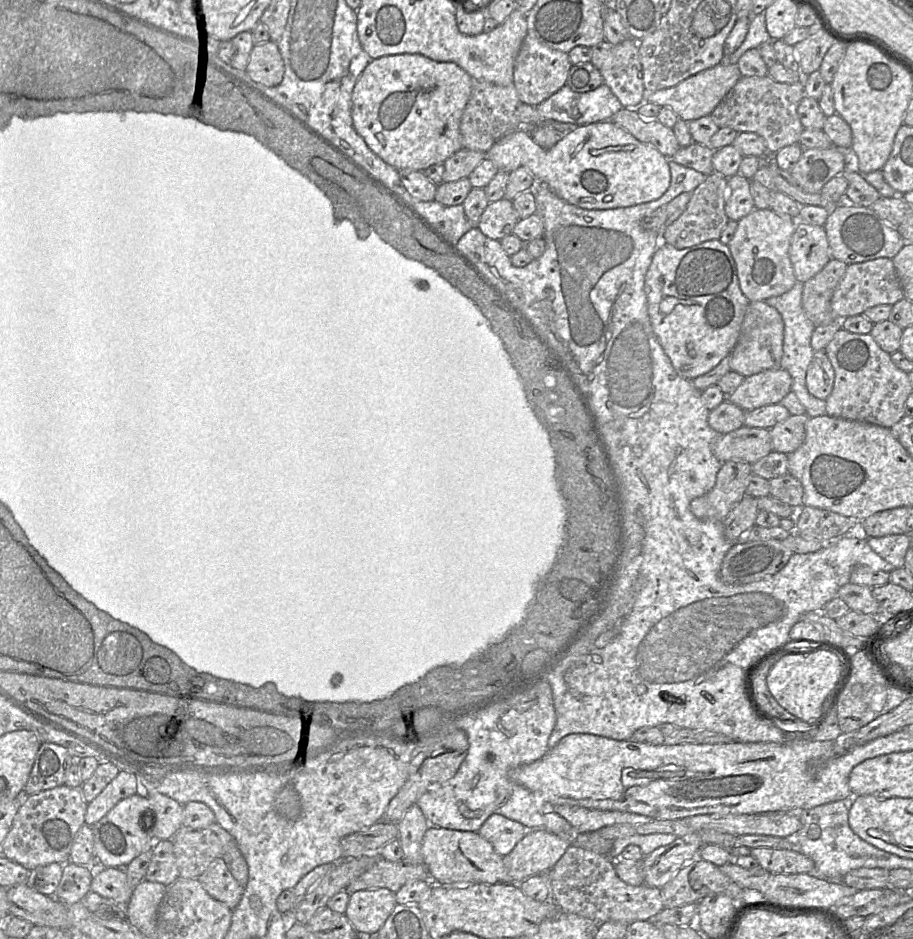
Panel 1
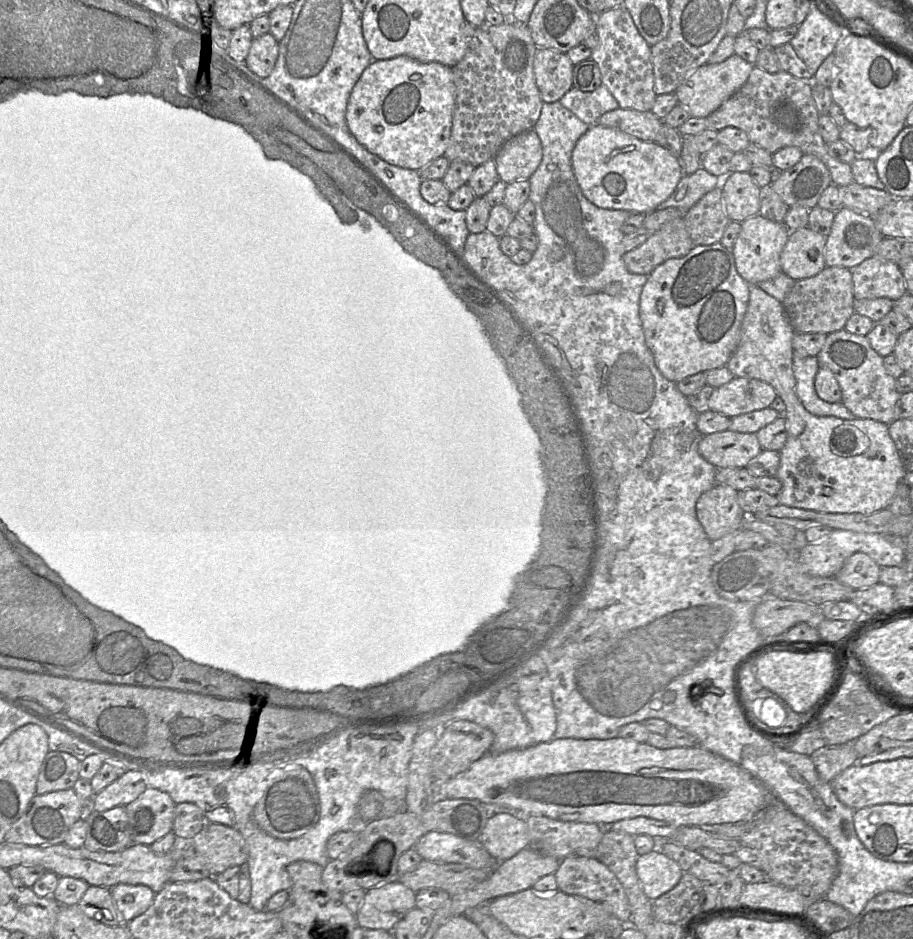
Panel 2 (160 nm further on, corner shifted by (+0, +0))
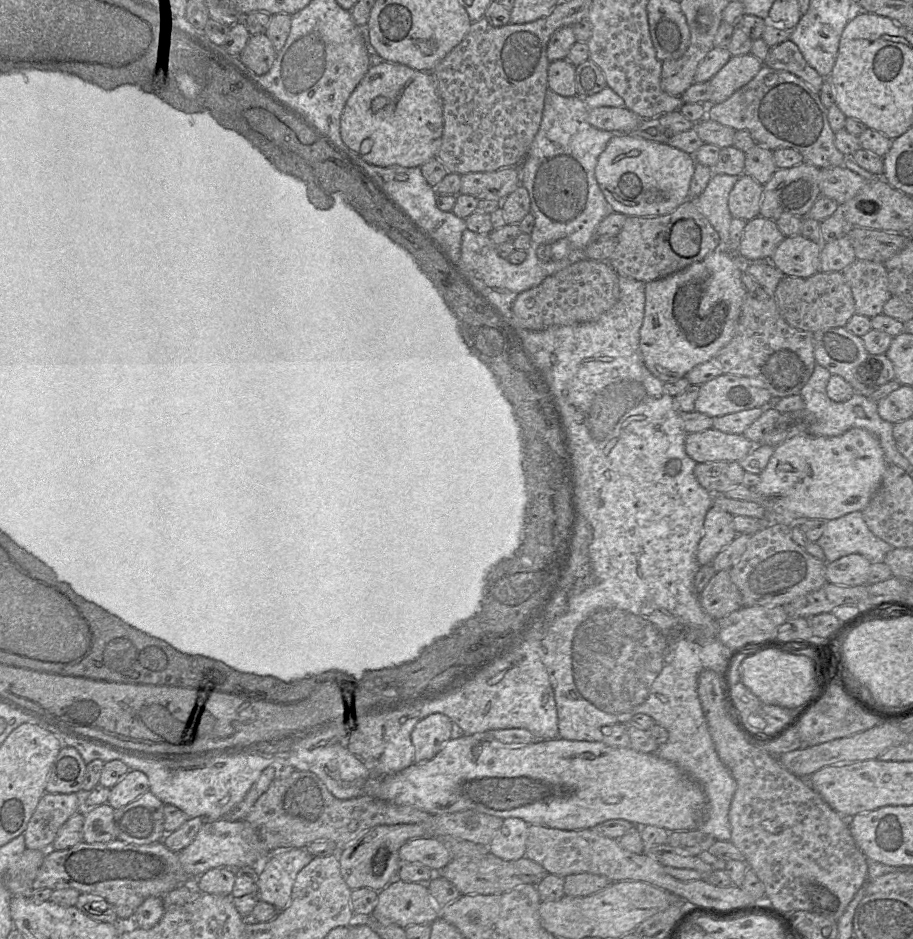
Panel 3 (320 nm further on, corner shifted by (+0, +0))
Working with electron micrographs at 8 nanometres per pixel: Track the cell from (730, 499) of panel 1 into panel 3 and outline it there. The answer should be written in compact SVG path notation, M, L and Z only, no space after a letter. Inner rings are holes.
M713 505L705 516L703 536L697 549L698 564L703 566L711 563L737 535L733 515Z

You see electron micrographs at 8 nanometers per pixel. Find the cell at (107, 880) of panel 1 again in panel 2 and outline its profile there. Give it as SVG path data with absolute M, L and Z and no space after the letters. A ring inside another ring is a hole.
M117 884L110 889L115 907L123 922L144 913L153 903L155 893L145 885Z

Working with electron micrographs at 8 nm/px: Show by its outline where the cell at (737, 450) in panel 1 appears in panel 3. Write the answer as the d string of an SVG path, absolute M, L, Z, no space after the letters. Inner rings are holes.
M714 428L688 433L685 439L686 452L696 463L739 462L755 446L742 434L728 434Z

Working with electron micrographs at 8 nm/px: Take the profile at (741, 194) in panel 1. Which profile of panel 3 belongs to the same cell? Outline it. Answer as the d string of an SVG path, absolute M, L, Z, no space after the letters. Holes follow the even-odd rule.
M743 173L729 194L731 216L745 221L759 216L763 187L750 175Z

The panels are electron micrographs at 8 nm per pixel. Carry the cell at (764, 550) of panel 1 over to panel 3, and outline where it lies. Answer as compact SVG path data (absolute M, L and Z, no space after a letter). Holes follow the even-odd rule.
M718 571L699 595L703 610L715 620L720 620L743 607L743 599L733 583L730 571Z

